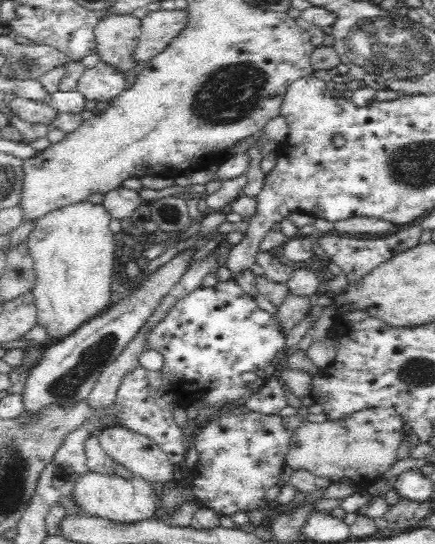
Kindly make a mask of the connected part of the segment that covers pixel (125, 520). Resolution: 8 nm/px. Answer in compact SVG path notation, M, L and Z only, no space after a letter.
M90 469L78 477L72 490L72 496L78 501L84 514L120 524L136 524L140 520L154 516L158 499L154 483L140 475L124 478L116 473L106 475L106 473L94 472Z

